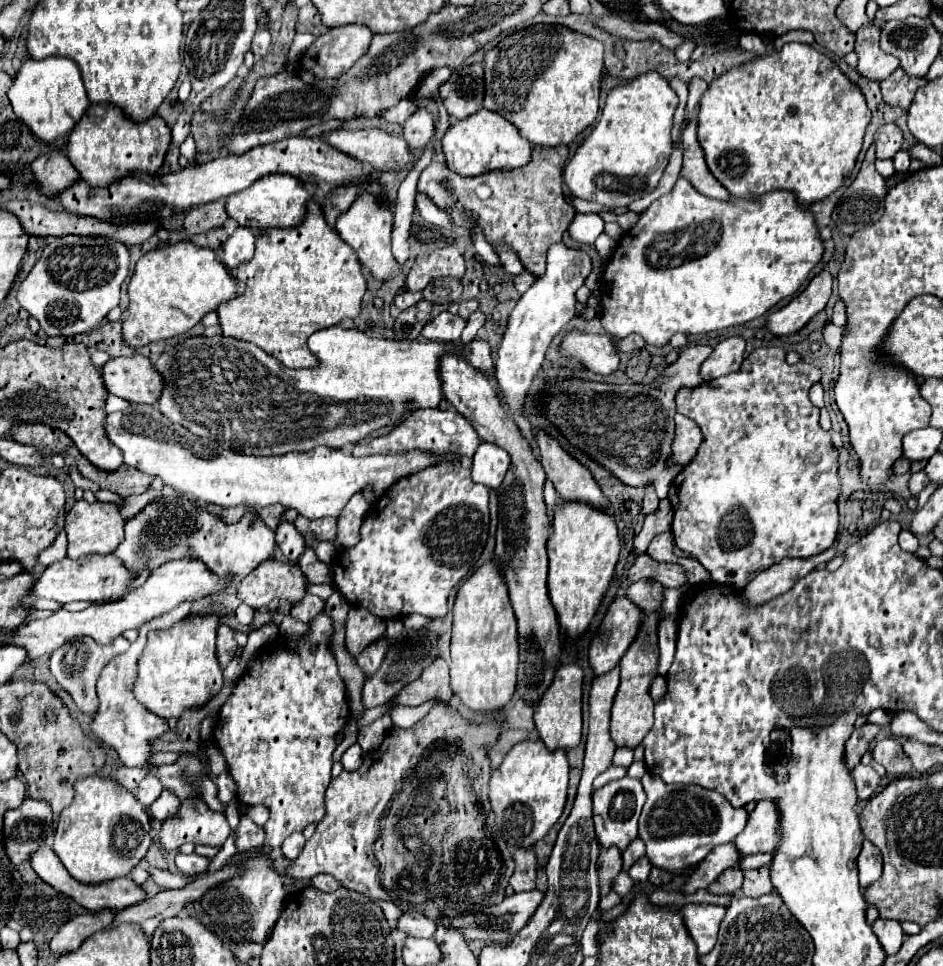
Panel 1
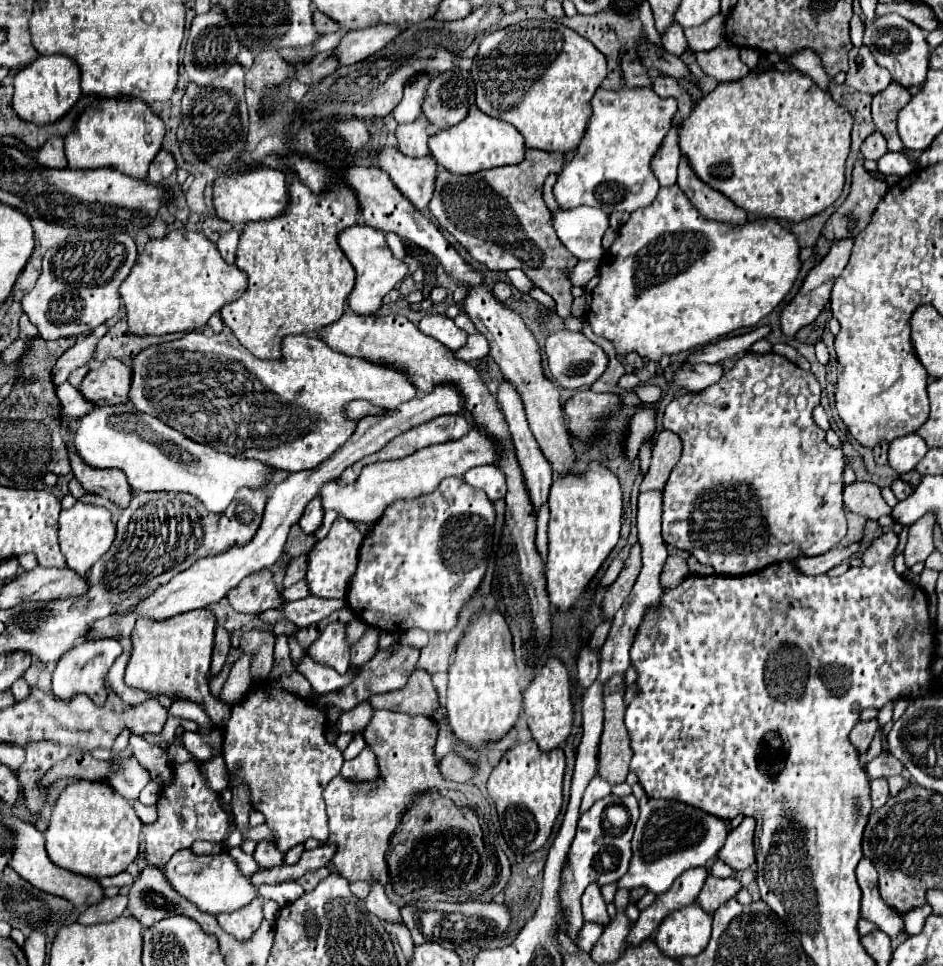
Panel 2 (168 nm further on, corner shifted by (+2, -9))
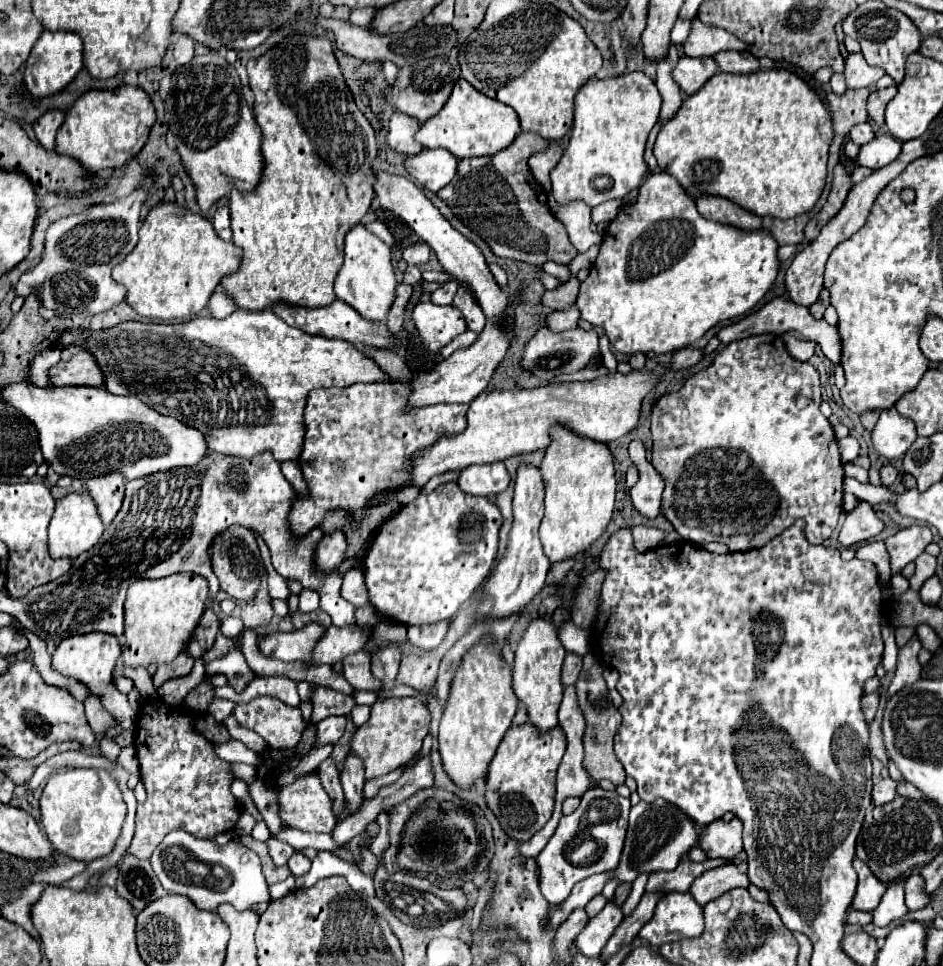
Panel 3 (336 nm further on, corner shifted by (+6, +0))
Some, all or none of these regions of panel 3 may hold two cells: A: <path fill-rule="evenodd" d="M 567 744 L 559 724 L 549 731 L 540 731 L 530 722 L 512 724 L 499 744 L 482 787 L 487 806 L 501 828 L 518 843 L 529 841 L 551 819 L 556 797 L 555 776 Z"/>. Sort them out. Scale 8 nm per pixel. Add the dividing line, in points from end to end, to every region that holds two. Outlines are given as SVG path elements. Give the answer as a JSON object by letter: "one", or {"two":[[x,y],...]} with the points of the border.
{"A":"one"}

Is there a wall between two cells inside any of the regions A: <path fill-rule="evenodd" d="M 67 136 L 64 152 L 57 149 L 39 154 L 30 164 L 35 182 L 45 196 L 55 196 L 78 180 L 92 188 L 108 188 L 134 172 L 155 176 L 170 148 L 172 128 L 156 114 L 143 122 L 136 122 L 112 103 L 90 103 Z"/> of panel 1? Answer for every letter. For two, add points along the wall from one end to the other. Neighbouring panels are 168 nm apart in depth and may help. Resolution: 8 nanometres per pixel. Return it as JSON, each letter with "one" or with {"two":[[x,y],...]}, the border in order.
{"A":{"two":[[65,151],[67,159],[78,173],[80,179]]}}

